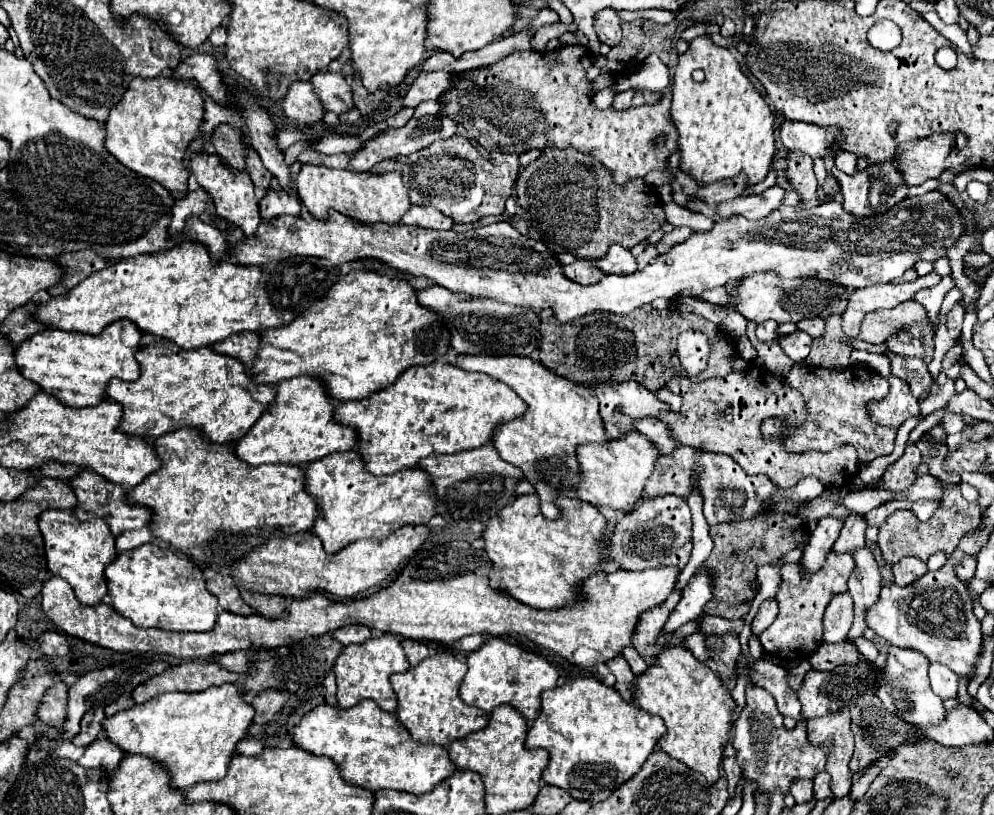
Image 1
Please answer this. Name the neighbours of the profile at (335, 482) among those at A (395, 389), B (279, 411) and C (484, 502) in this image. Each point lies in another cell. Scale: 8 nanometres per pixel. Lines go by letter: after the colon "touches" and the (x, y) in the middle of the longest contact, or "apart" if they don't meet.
A: touches (378, 475)
B: touches (328, 455)
C: touches (431, 485)

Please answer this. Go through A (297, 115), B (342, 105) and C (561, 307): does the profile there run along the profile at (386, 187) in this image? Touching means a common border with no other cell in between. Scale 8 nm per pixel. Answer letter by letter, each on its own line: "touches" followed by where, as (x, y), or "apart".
A: apart
B: apart
C: touches (354, 219)

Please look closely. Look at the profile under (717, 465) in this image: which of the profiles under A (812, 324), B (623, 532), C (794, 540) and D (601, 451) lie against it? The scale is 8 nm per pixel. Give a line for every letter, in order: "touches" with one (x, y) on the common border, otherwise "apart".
A: apart
B: touches (664, 495)
C: touches (739, 520)
D: touches (649, 476)

